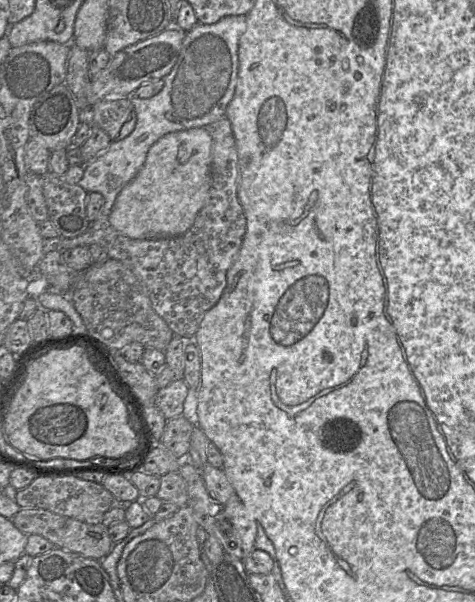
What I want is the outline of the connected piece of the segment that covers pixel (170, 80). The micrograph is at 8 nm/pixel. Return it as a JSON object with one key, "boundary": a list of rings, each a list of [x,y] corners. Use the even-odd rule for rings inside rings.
{"boundary":[[[229,16],[213,24],[197,24],[186,33],[178,61],[171,72],[163,78],[164,87],[162,90],[157,95],[147,99],[135,95],[130,96],[137,115],[134,130],[124,139],[112,141],[103,154],[87,164],[84,175],[78,183],[88,194],[98,192],[104,197],[104,205],[98,218],[90,222],[86,232],[96,231],[109,225],[108,219],[116,197],[136,176],[145,162],[149,149],[161,137],[175,131],[205,127],[224,116],[227,118],[227,109],[232,102],[239,77],[240,39],[246,29],[246,16]]]}

